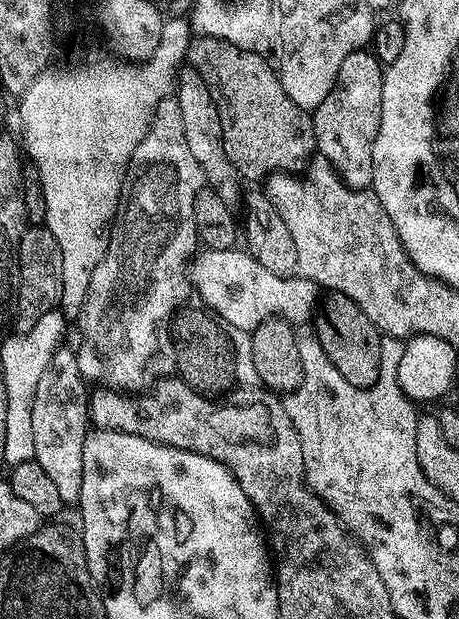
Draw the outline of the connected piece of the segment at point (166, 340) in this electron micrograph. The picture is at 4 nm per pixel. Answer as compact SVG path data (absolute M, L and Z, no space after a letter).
M173 97L163 99L161 105L157 105L157 109L153 113L151 128L145 133L145 137L141 137L137 149L133 149L131 154L127 175L123 179L123 191L119 194L119 207L115 210L115 222L107 242L107 251L101 257L96 269L93 270L88 291L85 293L84 305L77 318L79 335L83 338L79 347L77 346L77 354L80 358L79 369L88 384L98 385L100 388L110 389L118 393L143 393L154 387L160 379L176 374L172 320L175 318L176 312L188 302L186 299L187 291L189 295L189 264L200 246L199 234L193 225L193 197L204 185L201 165L193 158L193 153L189 153L189 145L185 142L185 128L181 121L181 105L177 105L177 101Z

